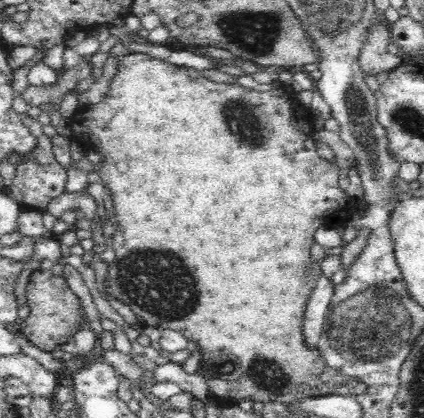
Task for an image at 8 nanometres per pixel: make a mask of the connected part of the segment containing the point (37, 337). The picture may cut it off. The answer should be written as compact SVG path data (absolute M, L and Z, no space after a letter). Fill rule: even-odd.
M47 265L36 270L29 277L26 285L26 295L24 295L26 305L30 309L28 317L21 321L20 331L34 345L45 351L54 351L58 349L55 345L63 340L63 337L74 335L80 327L81 311L78 297L70 290L66 280L60 276L54 275Z

